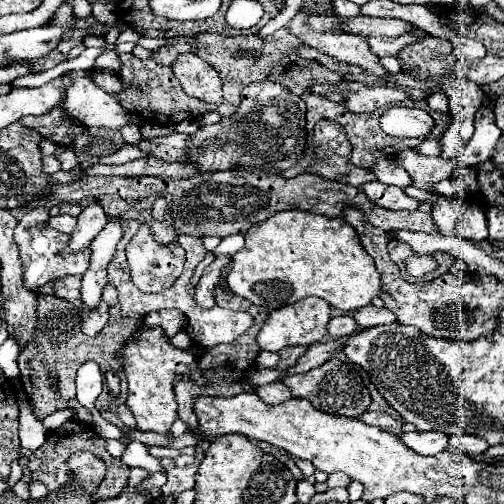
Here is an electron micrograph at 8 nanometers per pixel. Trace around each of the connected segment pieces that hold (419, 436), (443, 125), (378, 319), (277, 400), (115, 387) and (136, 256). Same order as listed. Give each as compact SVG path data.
M414 431L404 433L400 439L420 455L436 455L448 445L448 435L440 431Z
M428 103L420 104L421 108L428 111L428 113L434 119L434 123L436 123L436 127L434 127L434 131L432 131L432 137L436 137L436 139L440 139L444 133L446 133L446 129L448 129L448 125L450 125L450 117L446 115L446 113L438 113L432 110L432 107L428 105Z
M366 305L366 307L358 309L358 311L354 311L352 317L364 329L366 327L376 327L376 325L390 325L390 323L396 321L396 315L390 309L386 309L386 307L378 309L374 305Z
M280 381L262 385L262 387L256 389L256 393L258 393L258 397L260 397L264 403L268 403L268 405L280 405L280 403L292 399L290 389L288 389L284 383L280 383Z
M108 369L108 371L104 373L104 377L106 377L106 385L108 385L112 397L118 397L118 395L120 395L120 377L118 377L118 373Z
M146 225L126 245L126 257L132 269L132 283L146 293L168 289L184 269L184 251L180 245L158 245Z

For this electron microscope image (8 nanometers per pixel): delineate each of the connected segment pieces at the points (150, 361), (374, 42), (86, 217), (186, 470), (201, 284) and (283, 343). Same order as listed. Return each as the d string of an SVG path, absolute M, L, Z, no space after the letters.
M162 329L138 331L120 353L128 379L128 407L136 417L138 431L154 431L164 437L170 437L170 427L178 419L178 403L174 397L176 377L188 377L196 385L204 387L208 381L202 375L196 357L188 351L176 349L168 343Z
M412 31L412 33L406 33L402 37L368 37L368 45L372 47L372 53L376 57L388 57L388 55L396 55L402 47L414 43L414 41L420 41L422 39L422 31Z
M96 199L90 201L88 207L84 207L82 213L78 215L78 225L72 233L70 247L74 251L88 247L92 243L92 239L96 237L96 233L100 233L100 229L106 225L106 219L108 219L108 215L102 211L102 205Z
M198 445L198 453L196 453L196 463L192 463L190 467L174 467L168 471L168 483L162 487L162 493L164 495L172 495L176 497L178 493L186 491L186 489L192 489L194 487L194 477L196 477L196 471L198 471L198 465L204 457L204 449L202 445Z
M218 255L216 261L204 269L204 273L202 273L200 281L198 281L198 287L196 287L196 301L198 301L200 307L210 309L210 307L216 305L214 303L214 289L216 289L218 281L220 281L220 269L224 267L226 261L228 261L226 255Z
M318 297L302 299L294 305L286 305L286 307L270 311L264 327L258 333L258 345L264 351L280 351L282 347L288 347L288 345L310 347L328 333L326 331L328 321L330 321L330 305L324 299L318 299Z

